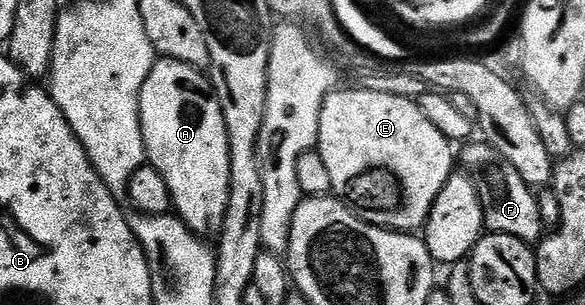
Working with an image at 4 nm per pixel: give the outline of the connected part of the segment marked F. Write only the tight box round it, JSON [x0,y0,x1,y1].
[459,141,543,244]

